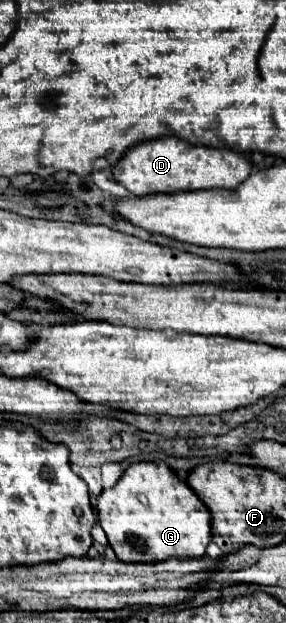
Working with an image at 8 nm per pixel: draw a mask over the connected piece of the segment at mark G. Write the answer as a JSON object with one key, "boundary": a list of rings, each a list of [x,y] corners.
{"boundary":[[[141,461],[129,465],[113,487],[101,491],[97,499],[97,515],[117,559],[127,563],[159,563],[171,557],[203,557],[211,541],[211,515],[207,507],[165,461]]]}

